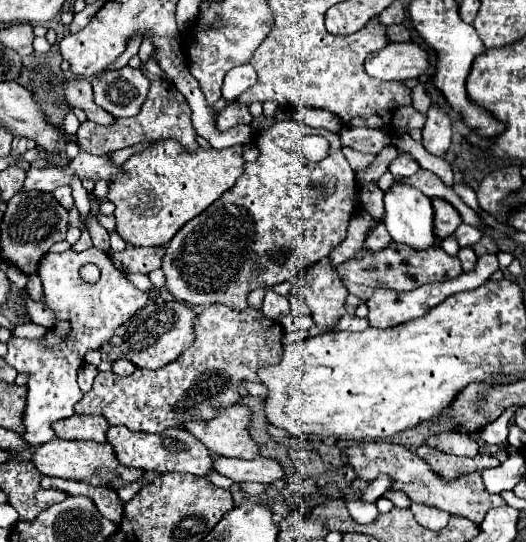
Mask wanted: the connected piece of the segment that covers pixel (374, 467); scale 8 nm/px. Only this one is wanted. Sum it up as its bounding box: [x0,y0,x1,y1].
[345,442,506,525]

